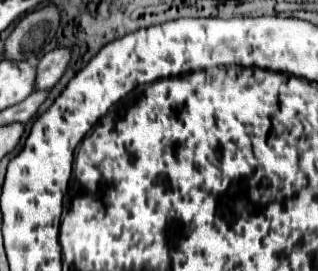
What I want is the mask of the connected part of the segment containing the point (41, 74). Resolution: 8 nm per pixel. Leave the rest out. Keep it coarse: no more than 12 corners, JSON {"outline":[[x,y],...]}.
{"outline":[[68,49],[46,53],[36,67],[36,91],[52,89],[70,61]]}

